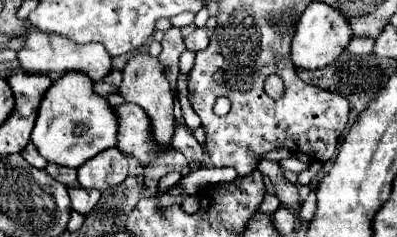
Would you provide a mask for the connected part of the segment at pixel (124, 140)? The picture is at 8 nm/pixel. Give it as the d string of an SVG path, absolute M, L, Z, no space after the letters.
M122 103L114 107L118 115L118 143L116 147L136 157L142 165L150 165L152 159L162 153L162 147L154 143L150 135L150 119L142 113L142 107L134 103Z

